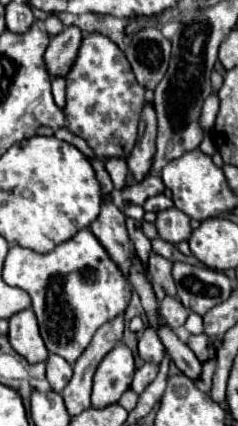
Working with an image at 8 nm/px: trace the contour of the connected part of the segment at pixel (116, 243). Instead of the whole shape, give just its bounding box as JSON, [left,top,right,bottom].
[89,197,133,273]

